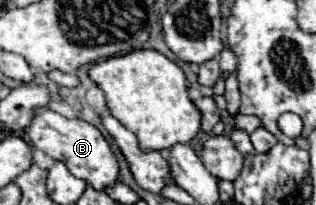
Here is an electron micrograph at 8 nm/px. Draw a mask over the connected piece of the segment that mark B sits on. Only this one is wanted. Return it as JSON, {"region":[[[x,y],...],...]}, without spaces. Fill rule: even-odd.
{"region":[[[38,107],[38,111],[34,111],[34,119],[26,129],[26,133],[34,147],[42,149],[56,161],[62,161],[72,175],[84,179],[94,189],[104,189],[118,181],[118,161],[110,145],[94,125],[82,119],[66,119],[60,113],[52,111],[50,107]]]}

